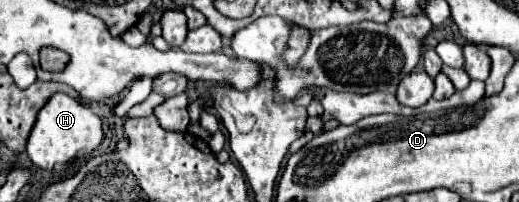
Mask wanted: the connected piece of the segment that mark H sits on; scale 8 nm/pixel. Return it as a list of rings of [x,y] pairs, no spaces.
[[[56,93],[52,99],[48,99],[46,107],[40,109],[26,151],[36,167],[46,171],[62,171],[72,159],[90,155],[100,145],[102,137],[102,121],[88,105],[76,101],[66,93]]]

